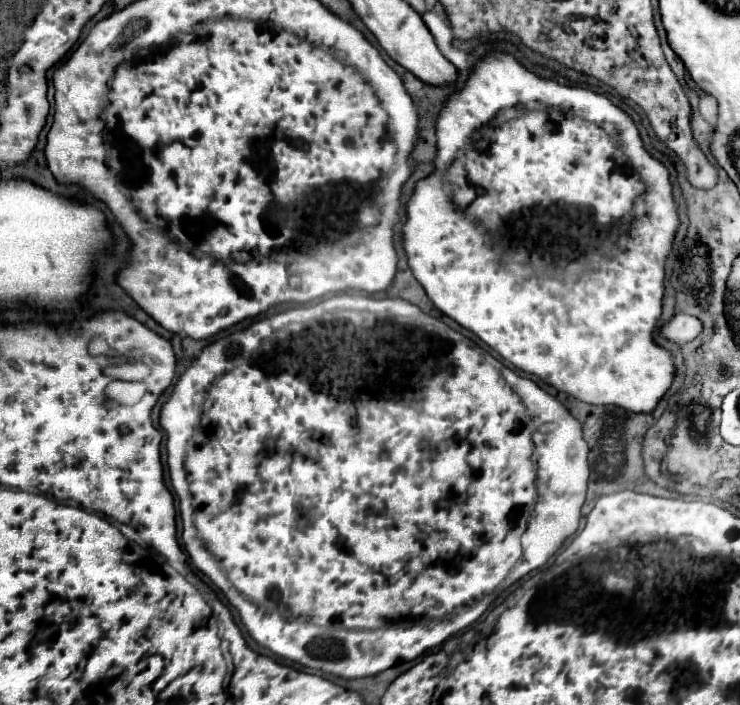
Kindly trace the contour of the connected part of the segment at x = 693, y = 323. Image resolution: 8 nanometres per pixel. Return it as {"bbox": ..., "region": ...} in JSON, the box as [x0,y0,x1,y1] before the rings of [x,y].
{"bbox":[662,314,702,342],"region":[[[676,314],[664,328],[662,334],[672,342],[690,342],[702,332],[702,322],[690,314]]]}

